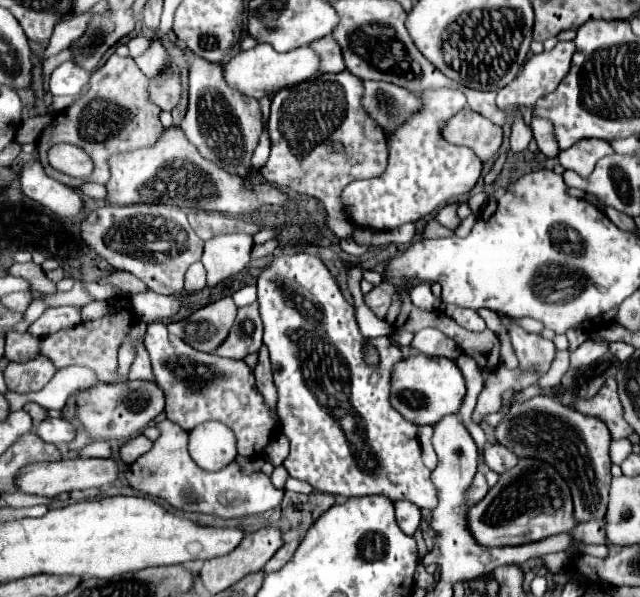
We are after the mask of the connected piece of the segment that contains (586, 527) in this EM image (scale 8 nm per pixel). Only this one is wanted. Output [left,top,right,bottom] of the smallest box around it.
[571,517,605,543]

